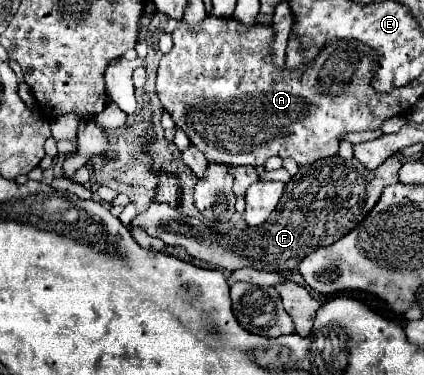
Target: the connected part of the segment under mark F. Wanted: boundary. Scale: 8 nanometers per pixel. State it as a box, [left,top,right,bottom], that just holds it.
[131,156,401,272]

